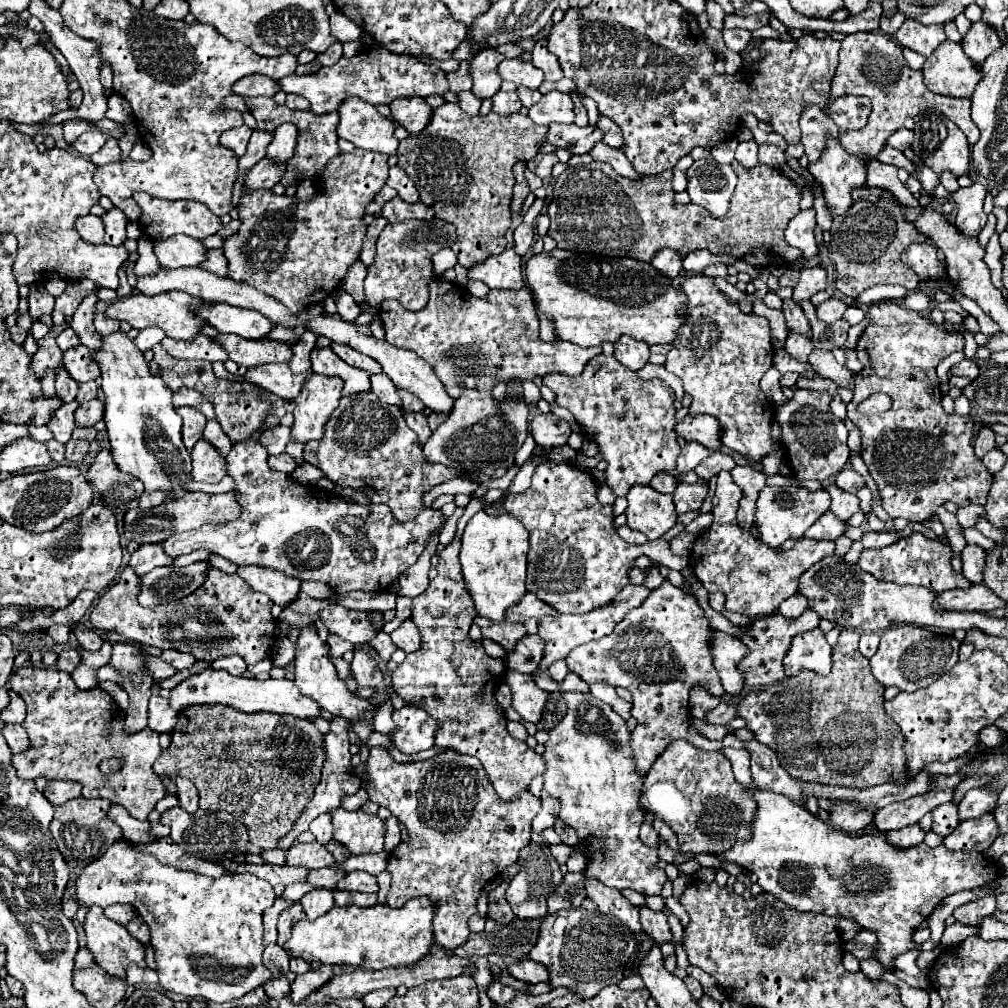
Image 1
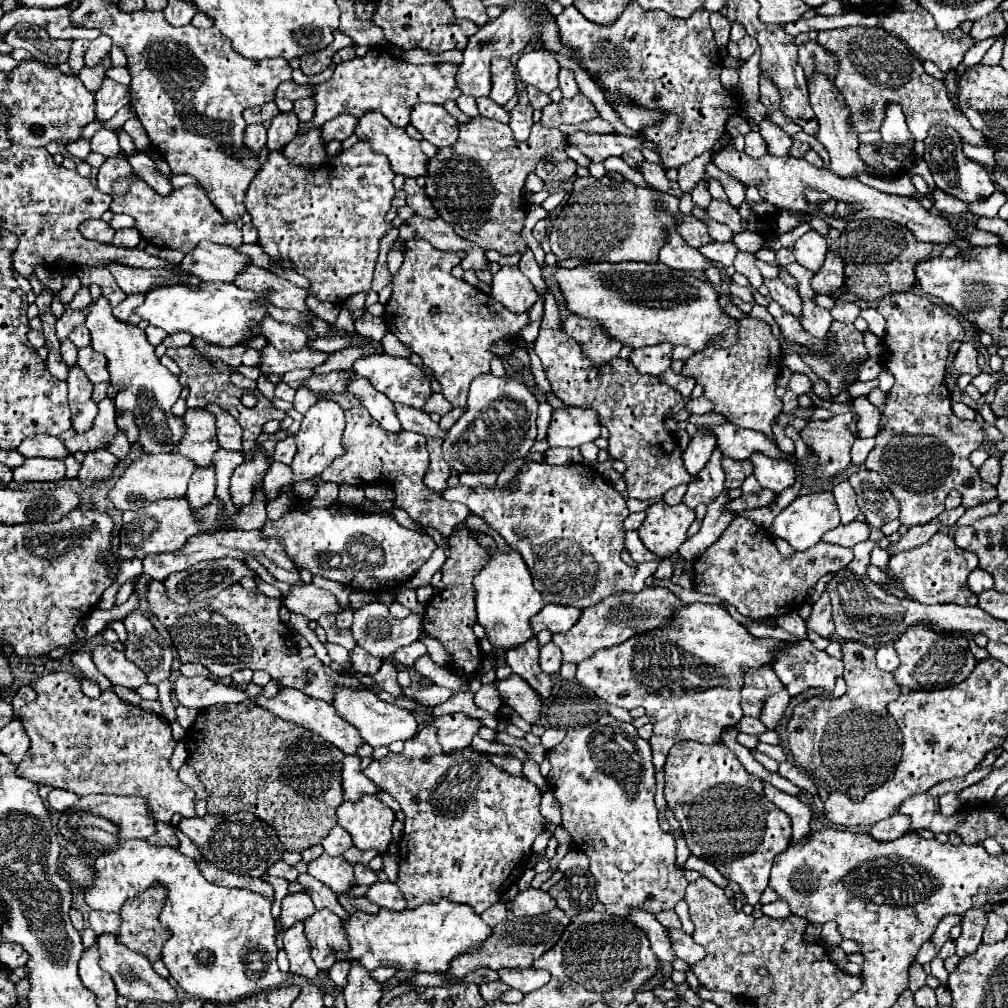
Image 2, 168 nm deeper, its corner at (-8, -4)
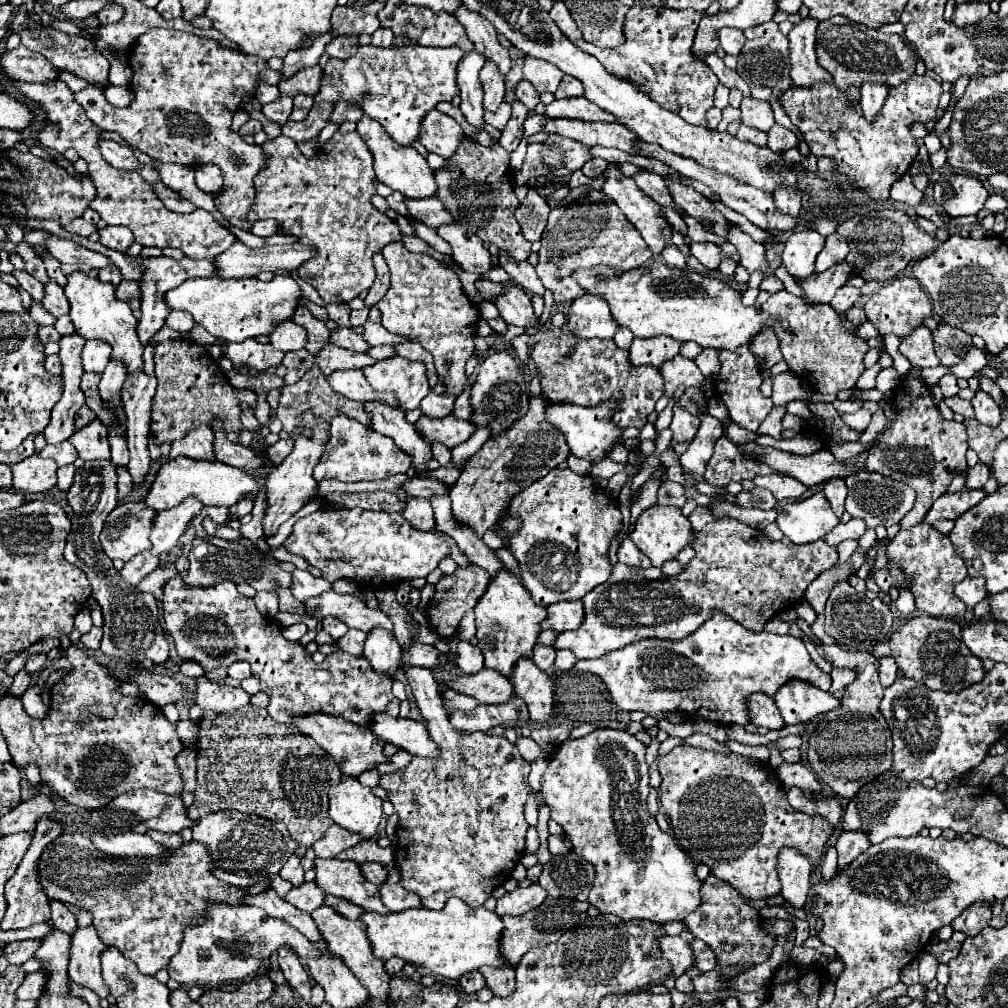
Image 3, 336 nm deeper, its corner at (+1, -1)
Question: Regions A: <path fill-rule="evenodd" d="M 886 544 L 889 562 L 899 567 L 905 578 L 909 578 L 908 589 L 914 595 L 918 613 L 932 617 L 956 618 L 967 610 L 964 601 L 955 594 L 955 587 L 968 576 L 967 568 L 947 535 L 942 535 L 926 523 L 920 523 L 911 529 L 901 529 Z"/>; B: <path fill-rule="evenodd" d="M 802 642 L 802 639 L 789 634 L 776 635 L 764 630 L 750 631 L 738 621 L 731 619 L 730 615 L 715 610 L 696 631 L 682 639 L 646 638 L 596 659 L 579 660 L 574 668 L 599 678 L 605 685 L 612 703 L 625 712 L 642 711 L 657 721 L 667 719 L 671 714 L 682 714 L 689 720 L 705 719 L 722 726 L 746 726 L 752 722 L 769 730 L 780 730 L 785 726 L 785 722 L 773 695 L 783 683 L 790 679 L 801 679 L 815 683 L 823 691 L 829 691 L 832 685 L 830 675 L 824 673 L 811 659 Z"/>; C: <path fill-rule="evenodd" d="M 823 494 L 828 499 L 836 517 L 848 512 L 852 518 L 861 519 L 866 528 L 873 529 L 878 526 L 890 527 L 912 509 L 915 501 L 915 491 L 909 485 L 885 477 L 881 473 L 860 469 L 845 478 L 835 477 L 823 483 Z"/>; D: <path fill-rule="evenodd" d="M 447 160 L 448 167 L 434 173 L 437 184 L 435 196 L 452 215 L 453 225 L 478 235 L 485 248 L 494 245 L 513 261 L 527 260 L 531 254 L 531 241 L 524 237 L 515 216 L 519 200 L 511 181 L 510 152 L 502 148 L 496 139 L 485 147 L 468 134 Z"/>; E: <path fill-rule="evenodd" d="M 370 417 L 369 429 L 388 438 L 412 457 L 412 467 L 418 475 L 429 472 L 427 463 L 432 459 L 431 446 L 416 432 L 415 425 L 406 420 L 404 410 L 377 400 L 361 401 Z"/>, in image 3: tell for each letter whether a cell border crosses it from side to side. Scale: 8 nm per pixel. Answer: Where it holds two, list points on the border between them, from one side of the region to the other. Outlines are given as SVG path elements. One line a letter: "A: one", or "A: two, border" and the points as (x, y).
A: one
B: two, border (772, 696), (762, 690), (758, 690), (753, 691), (744, 700), (744, 709), (751, 721)
C: two, border (845, 478), (846, 495), (845, 511)
D: one
E: one

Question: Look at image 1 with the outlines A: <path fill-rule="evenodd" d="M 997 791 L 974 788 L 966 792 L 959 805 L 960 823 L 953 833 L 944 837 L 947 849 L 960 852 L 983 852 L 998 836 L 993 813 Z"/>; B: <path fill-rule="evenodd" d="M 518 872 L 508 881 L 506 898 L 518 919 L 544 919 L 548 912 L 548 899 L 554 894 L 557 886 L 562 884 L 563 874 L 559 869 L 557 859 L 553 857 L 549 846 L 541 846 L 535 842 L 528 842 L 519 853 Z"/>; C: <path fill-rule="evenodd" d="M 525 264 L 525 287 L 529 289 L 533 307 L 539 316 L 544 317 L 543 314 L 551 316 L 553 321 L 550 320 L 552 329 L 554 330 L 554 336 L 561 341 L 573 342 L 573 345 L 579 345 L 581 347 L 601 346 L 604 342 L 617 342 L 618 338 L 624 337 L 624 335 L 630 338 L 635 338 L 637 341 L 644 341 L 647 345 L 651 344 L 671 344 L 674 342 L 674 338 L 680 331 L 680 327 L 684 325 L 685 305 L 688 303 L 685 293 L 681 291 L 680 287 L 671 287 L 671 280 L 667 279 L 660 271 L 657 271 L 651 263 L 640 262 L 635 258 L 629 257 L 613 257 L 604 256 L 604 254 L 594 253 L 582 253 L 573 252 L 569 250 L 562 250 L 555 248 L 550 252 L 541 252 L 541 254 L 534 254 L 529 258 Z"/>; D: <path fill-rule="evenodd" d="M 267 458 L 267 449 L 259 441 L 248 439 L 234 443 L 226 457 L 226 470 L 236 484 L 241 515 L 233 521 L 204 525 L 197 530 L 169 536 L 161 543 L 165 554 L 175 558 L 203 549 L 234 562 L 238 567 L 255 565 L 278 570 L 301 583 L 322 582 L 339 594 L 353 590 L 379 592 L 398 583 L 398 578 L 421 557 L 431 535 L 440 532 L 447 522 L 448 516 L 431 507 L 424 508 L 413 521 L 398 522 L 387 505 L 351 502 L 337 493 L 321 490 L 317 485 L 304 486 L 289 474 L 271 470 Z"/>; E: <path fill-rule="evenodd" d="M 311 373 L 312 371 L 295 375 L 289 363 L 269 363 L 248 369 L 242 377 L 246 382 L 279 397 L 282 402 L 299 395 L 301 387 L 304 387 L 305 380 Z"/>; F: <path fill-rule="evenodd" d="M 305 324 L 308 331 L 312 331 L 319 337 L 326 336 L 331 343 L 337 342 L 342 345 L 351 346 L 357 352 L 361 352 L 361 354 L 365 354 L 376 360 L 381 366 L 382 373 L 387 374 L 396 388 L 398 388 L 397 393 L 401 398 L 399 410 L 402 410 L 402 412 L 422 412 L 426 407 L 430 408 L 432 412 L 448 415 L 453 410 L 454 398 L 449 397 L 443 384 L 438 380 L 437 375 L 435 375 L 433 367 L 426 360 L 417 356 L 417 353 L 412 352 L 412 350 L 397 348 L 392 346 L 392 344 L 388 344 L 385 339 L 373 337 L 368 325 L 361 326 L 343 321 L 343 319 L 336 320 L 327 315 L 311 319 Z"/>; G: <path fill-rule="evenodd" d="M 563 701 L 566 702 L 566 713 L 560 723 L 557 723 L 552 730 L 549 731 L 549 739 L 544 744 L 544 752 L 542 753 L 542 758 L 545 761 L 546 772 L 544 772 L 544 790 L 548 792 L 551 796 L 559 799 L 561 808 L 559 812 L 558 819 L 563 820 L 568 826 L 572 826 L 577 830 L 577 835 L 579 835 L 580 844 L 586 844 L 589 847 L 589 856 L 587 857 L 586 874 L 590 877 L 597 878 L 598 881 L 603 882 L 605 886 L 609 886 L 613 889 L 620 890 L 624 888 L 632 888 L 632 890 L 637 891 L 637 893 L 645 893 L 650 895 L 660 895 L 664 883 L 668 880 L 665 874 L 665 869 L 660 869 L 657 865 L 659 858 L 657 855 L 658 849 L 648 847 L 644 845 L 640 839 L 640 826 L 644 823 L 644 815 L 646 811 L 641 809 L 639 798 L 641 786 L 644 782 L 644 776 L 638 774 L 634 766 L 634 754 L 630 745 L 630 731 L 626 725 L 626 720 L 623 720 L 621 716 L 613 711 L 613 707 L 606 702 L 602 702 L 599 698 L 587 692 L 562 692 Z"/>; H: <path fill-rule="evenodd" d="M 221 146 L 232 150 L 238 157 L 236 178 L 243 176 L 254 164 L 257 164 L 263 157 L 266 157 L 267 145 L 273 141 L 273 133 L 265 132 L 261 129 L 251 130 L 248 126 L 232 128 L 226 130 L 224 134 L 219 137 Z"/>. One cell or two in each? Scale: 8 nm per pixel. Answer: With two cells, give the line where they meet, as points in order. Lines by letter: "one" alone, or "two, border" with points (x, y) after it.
A: two, border (991, 812), (975, 817), (960, 821)
B: one
C: one
D: one
E: one
F: two, border (398, 389), (411, 391), (425, 406)
G: one
H: two, border (252, 130), (244, 152), (238, 157)

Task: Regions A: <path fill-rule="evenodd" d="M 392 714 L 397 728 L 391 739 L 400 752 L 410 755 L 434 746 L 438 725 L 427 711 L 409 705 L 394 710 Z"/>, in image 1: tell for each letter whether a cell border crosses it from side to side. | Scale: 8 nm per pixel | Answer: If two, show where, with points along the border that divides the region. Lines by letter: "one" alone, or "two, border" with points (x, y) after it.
A: one

